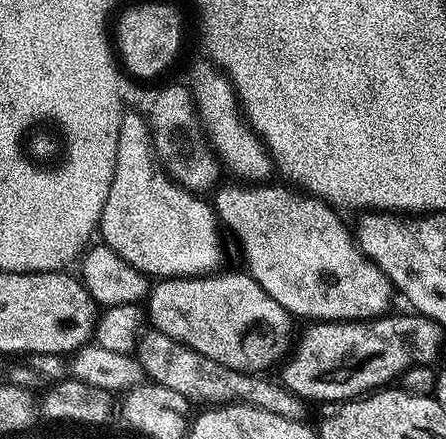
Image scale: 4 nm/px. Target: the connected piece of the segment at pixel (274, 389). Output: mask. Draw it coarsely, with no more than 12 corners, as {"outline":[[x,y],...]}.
{"outline":[[158,331],[139,363],[203,407],[255,405],[300,420],[305,402],[270,376],[221,367]]}

